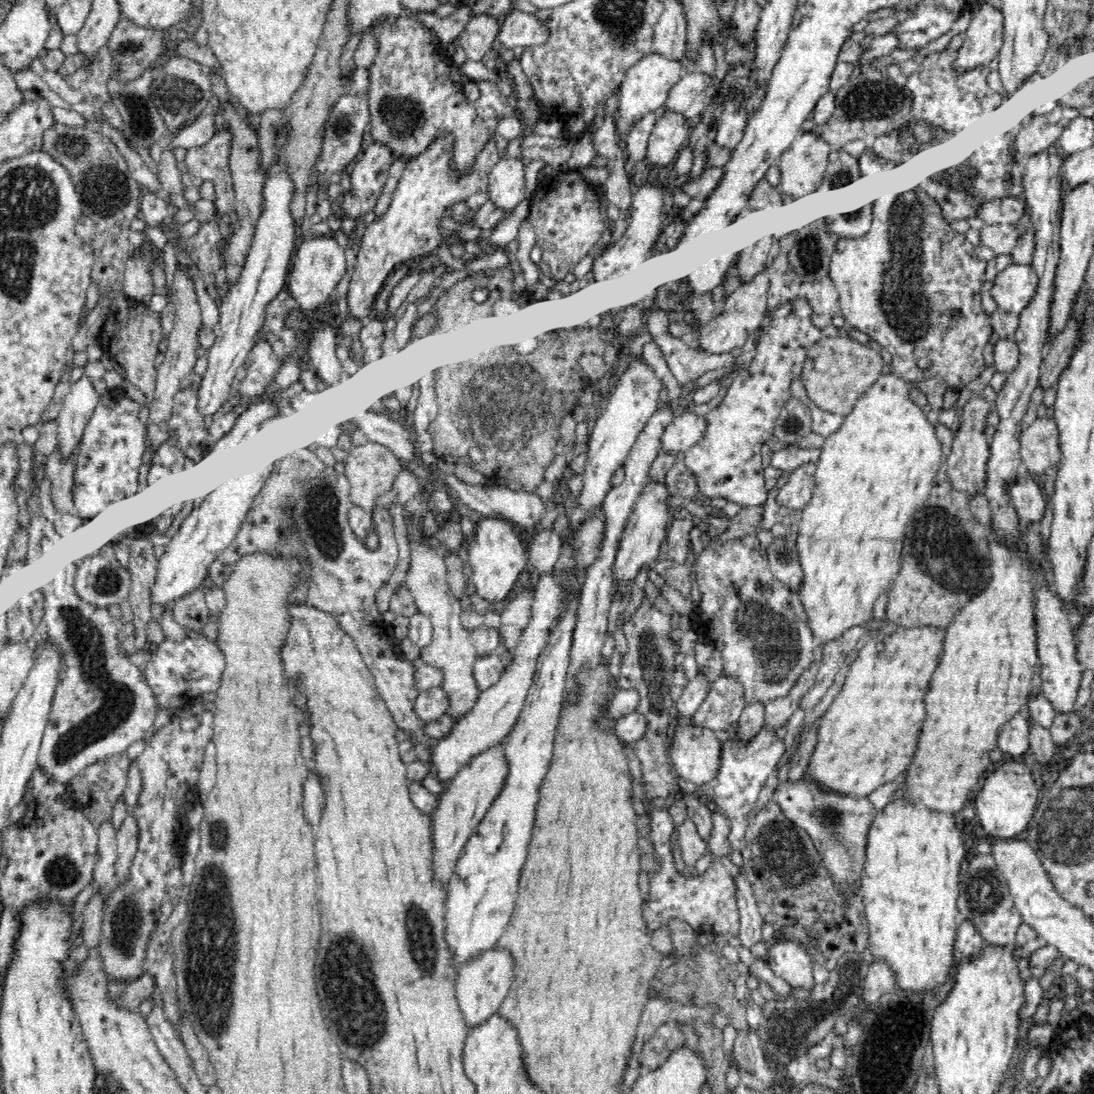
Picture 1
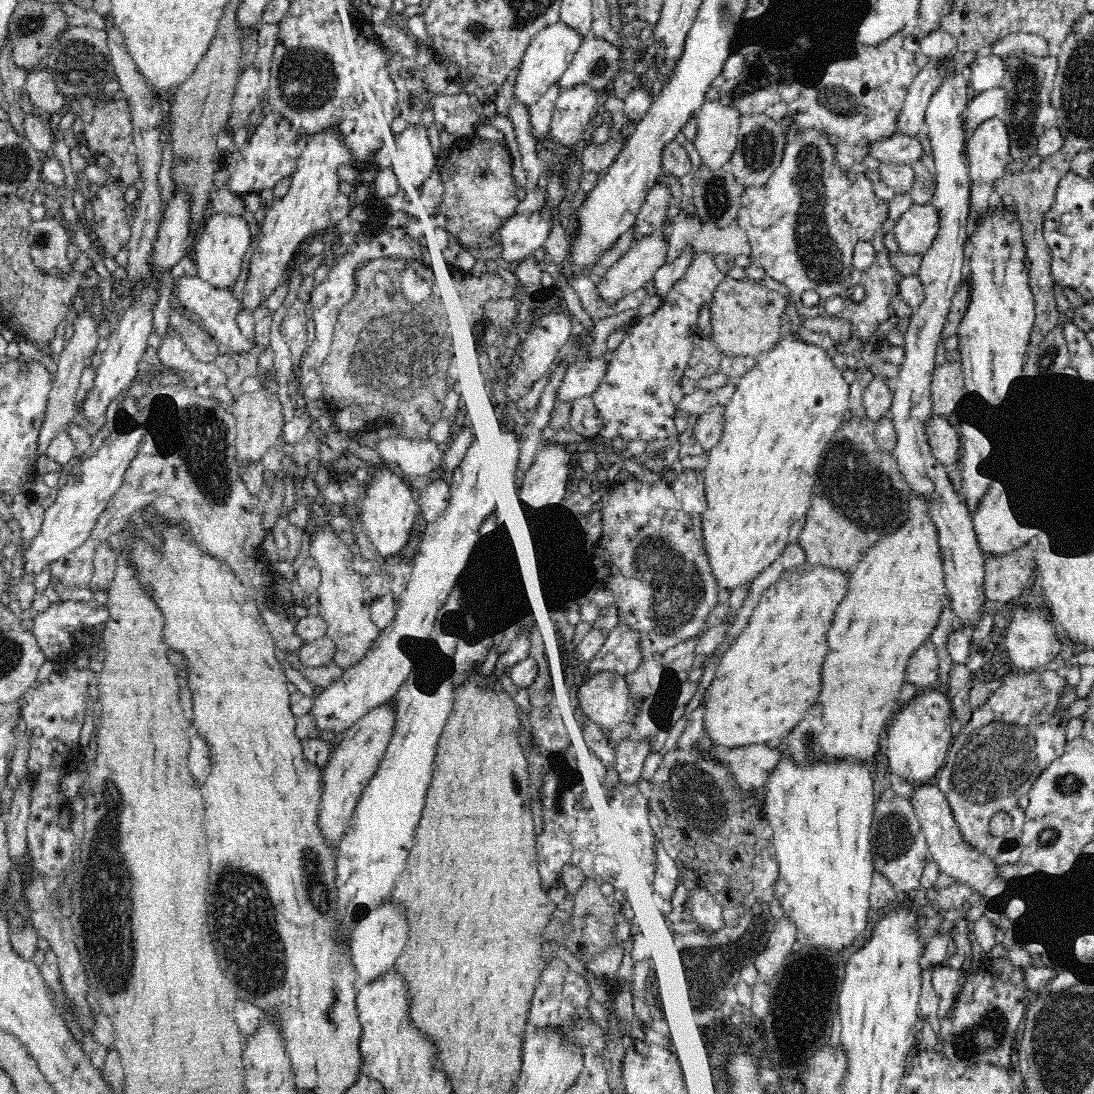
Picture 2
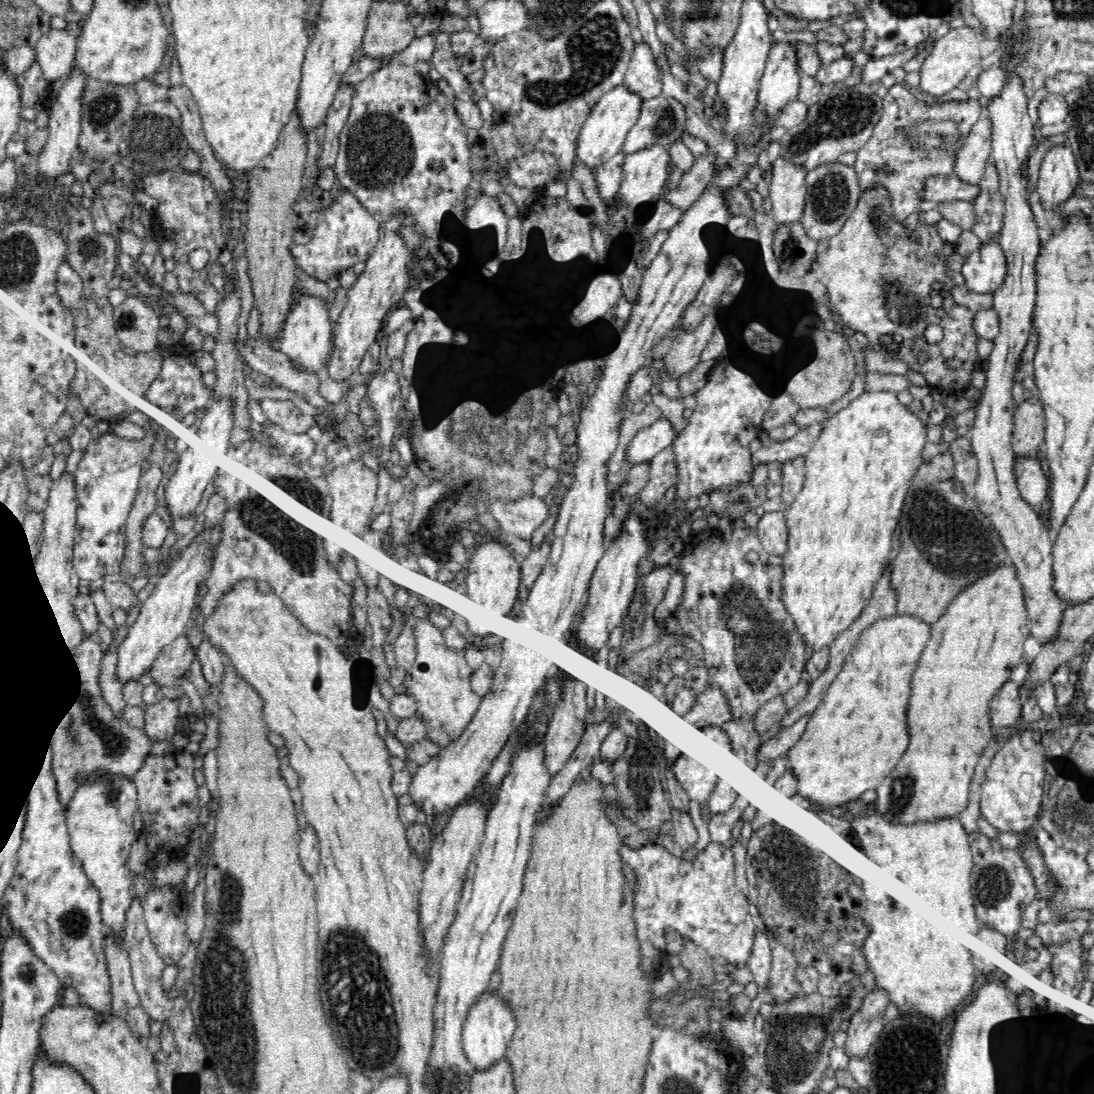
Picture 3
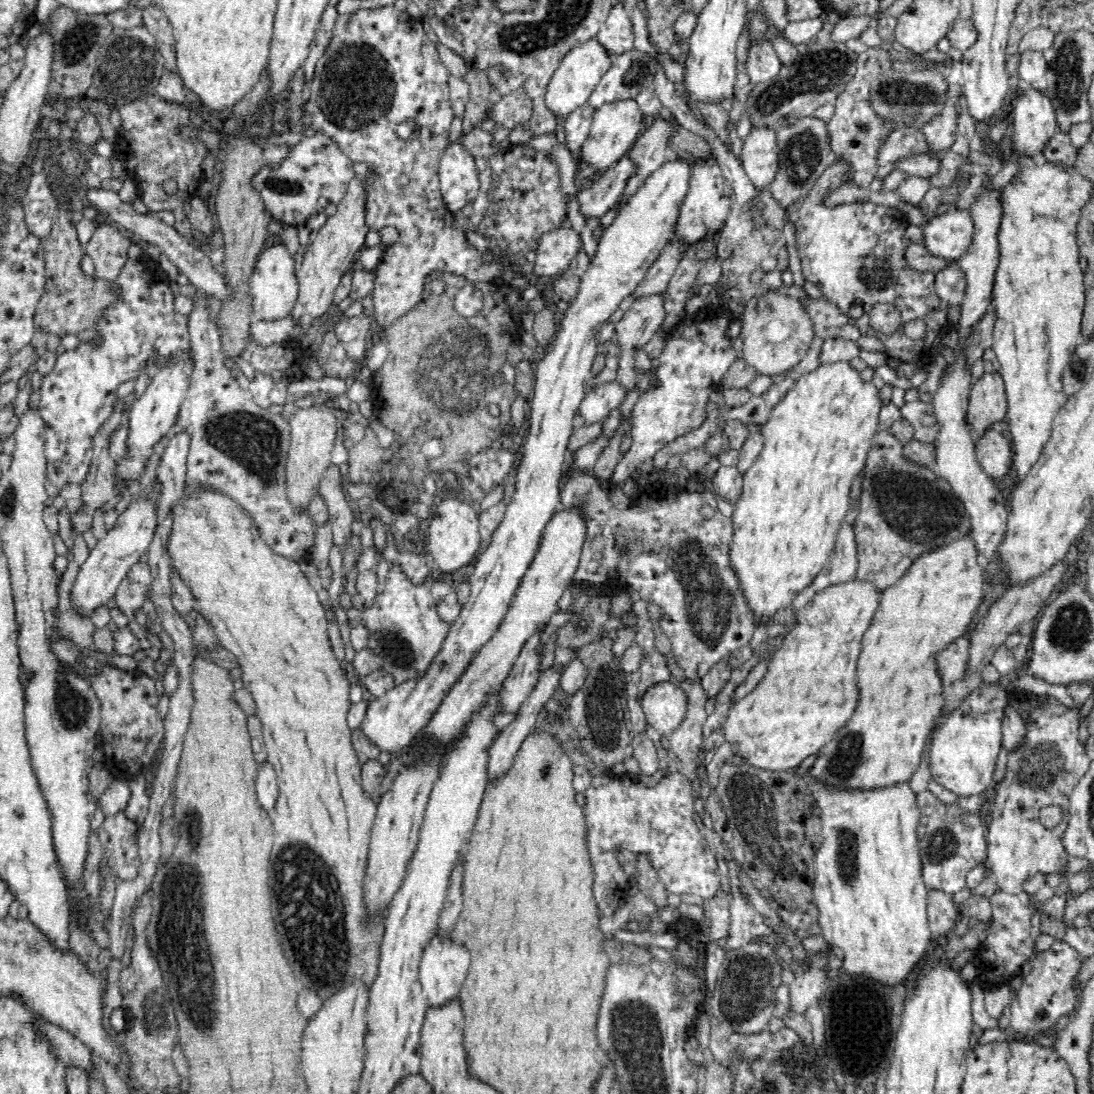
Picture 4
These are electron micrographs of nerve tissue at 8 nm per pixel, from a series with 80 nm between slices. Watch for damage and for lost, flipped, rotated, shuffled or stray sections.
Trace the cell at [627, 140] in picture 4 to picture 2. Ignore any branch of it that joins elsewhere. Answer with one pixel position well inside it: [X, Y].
[574, 108]

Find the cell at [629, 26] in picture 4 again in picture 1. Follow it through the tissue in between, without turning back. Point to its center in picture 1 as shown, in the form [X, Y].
[670, 37]

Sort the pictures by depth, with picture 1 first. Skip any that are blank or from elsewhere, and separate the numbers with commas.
1, 2, 3, 4

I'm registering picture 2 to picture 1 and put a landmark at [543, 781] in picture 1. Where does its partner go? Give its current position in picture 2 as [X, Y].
[441, 725]

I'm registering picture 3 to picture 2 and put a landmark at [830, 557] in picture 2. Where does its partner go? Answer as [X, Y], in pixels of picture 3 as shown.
[914, 600]

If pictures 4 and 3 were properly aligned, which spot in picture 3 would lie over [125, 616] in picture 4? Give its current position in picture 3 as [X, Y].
[162, 699]

